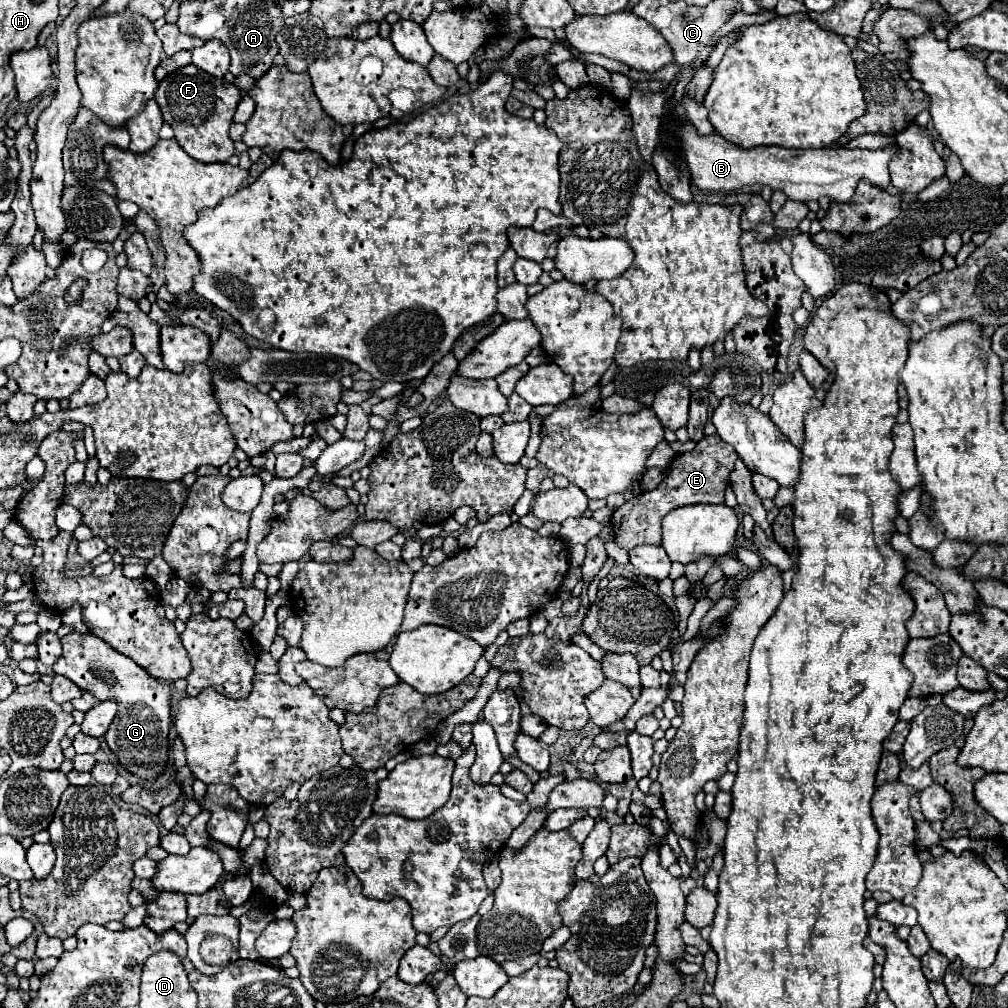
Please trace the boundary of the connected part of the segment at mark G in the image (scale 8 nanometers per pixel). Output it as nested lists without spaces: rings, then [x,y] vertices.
[[[69,633],[61,639],[63,655],[53,663],[53,673],[75,681],[83,691],[87,691],[99,701],[117,701],[119,711],[105,733],[109,749],[117,755],[119,763],[143,779],[153,779],[167,767],[167,735],[171,725],[171,703],[169,685],[151,679],[133,659],[121,655],[99,637],[91,633]]]

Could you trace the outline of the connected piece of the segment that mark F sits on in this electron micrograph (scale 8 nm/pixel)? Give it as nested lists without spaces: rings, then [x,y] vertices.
[[[195,65],[181,67],[175,73],[167,75],[155,91],[155,101],[163,111],[165,123],[173,127],[177,143],[187,155],[203,163],[227,161],[235,153],[233,141],[229,137],[229,127],[241,97],[243,95],[235,83],[207,75]]]

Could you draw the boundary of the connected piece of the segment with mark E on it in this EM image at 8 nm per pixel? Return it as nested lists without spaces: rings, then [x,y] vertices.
[[[719,435],[703,437],[691,453],[679,453],[671,461],[665,479],[653,491],[639,493],[613,511],[611,523],[615,531],[615,541],[627,551],[637,545],[661,545],[661,519],[671,509],[695,503],[723,503],[725,489],[729,485],[729,473],[733,471],[735,461],[735,451],[731,451],[731,447],[727,447],[727,443],[719,439]]]

